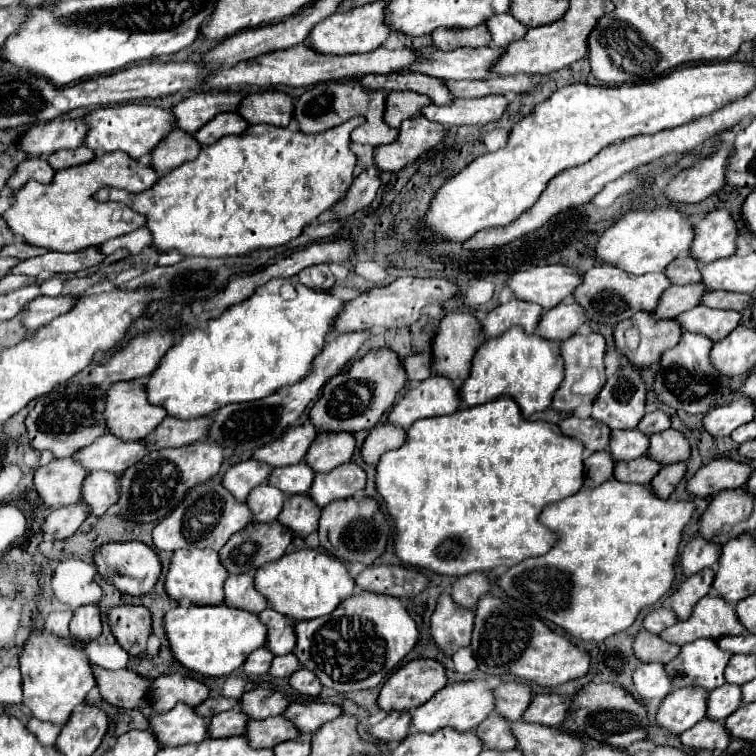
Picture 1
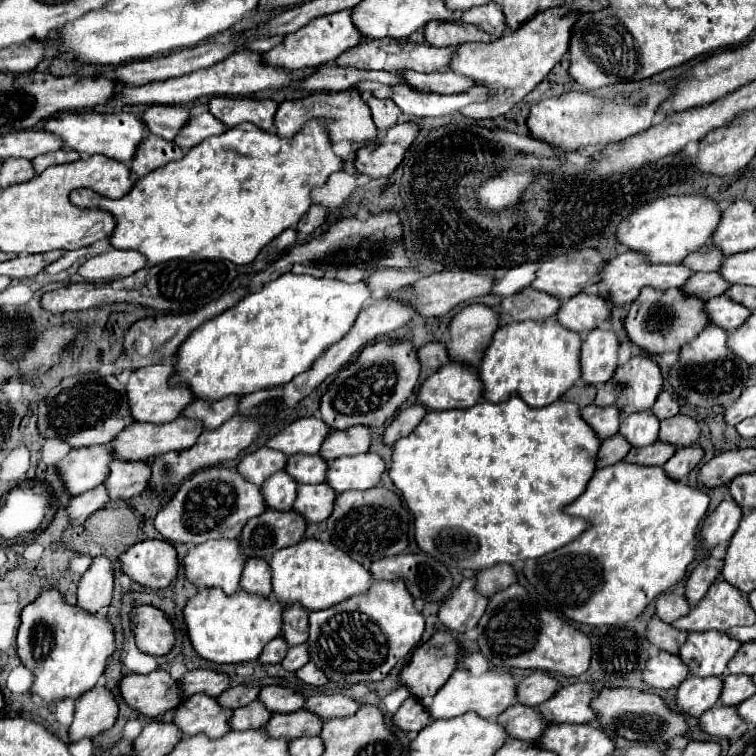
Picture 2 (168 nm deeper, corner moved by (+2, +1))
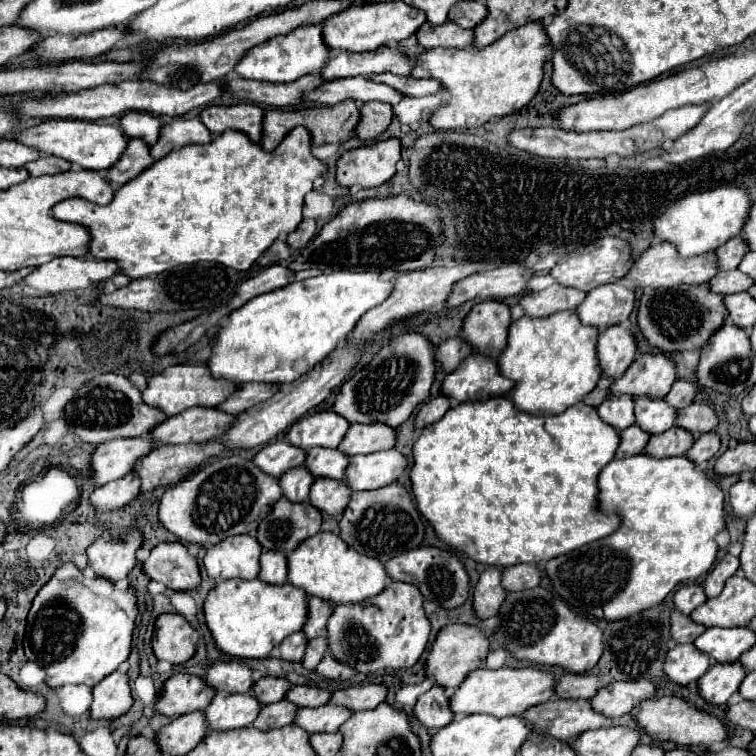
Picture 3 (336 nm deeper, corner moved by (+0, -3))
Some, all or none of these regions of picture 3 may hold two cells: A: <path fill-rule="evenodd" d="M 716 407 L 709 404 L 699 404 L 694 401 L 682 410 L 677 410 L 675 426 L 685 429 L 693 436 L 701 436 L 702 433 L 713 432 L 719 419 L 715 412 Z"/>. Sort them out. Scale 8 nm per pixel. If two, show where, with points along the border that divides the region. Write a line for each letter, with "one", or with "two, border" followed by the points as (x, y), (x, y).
A: one

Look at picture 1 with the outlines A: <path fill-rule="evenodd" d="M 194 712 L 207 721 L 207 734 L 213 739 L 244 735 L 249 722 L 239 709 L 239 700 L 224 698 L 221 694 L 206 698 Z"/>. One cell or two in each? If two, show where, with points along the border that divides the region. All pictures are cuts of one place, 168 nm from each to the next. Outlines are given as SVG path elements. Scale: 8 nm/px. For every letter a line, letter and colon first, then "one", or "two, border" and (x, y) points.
A: two, border (238, 707), (220, 711), (207, 721)

